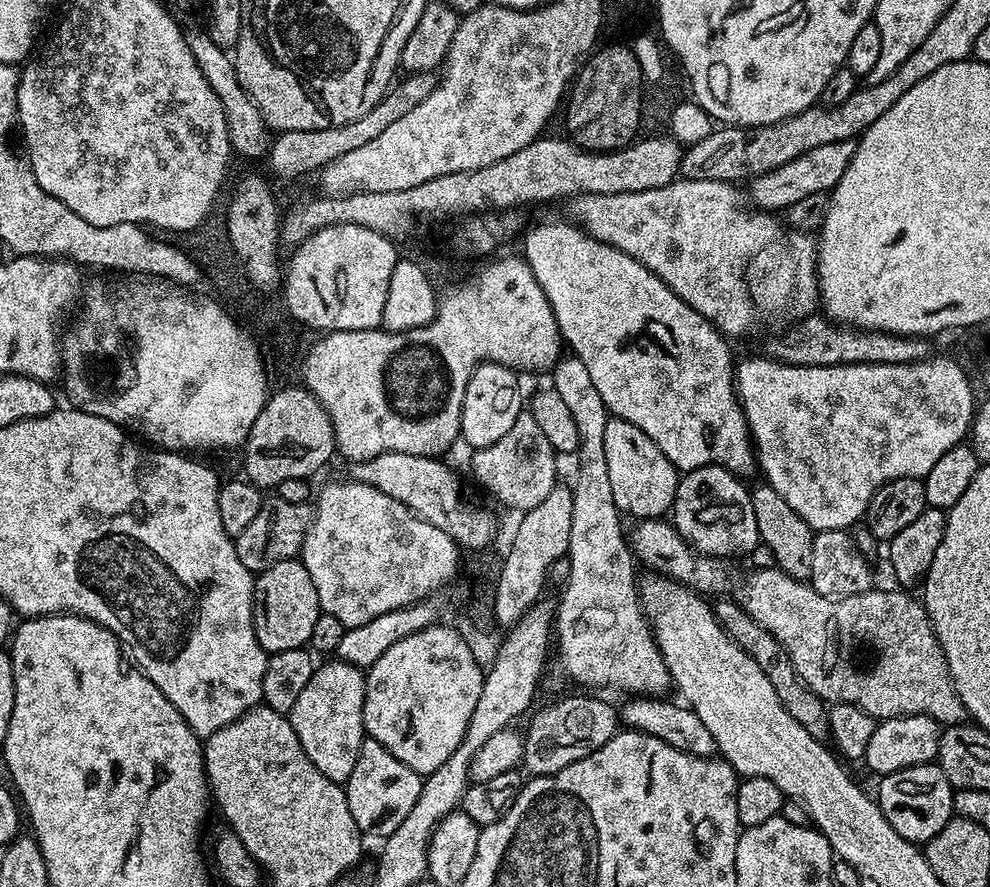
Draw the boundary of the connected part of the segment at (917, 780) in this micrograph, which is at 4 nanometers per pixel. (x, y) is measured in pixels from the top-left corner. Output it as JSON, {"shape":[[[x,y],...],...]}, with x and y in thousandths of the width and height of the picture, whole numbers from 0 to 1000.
{"shape":[[[928,861],[927,864],[915,864],[915,868],[900,870],[888,876],[889,897],[887,905],[895,927],[911,940],[919,950],[932,954],[937,950],[956,927],[962,923],[962,900],[964,890],[961,882],[952,873],[948,861]]]}

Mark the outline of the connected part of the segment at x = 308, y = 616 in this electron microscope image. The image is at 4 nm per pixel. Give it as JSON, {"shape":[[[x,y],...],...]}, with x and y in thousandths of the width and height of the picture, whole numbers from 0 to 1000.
{"shape":[[[300,629],[277,634],[277,638],[262,646],[258,655],[255,675],[257,715],[268,735],[274,737],[308,729],[313,715],[317,715],[317,701],[321,701],[324,689],[321,665],[317,665],[313,643],[309,643],[307,632]]]}

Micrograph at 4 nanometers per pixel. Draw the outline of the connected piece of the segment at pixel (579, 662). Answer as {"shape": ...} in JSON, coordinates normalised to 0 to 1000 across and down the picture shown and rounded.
{"shape":[[[577,399],[571,400],[563,408],[561,415],[557,416],[556,425],[557,436],[561,437],[564,444],[568,444],[568,453],[572,453],[576,467],[580,470],[580,476],[584,476],[584,494],[586,495],[586,507],[584,517],[586,524],[582,528],[582,546],[577,547],[578,560],[580,561],[580,584],[576,589],[576,616],[574,617],[574,626],[572,628],[572,637],[574,636],[574,655],[570,658],[570,669],[566,672],[566,682],[563,680],[560,685],[560,726],[566,729],[566,749],[570,752],[570,758],[578,767],[583,767],[586,771],[591,771],[591,777],[606,778],[602,776],[627,776],[633,782],[649,782],[652,785],[666,786],[674,776],[680,775],[679,761],[673,751],[673,746],[669,742],[667,731],[663,727],[662,716],[655,702],[655,697],[651,692],[649,685],[646,684],[646,673],[644,671],[644,648],[642,649],[643,632],[640,630],[635,610],[632,608],[632,595],[626,592],[628,587],[628,578],[620,566],[620,551],[616,549],[616,533],[612,526],[612,476],[616,471],[616,466],[612,453],[608,453],[608,449],[604,445],[604,440],[600,440],[600,430],[596,426],[596,421],[592,418],[592,413],[584,402]]]}

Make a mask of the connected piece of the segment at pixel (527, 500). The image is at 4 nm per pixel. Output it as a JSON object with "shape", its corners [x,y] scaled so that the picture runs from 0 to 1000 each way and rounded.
{"shape":[[[536,463],[525,466],[523,476],[515,480],[515,489],[503,494],[499,503],[480,506],[477,513],[477,532],[481,541],[493,555],[498,555],[509,568],[525,573],[526,578],[534,577],[552,563],[552,557],[560,552],[564,545],[562,537],[562,517],[564,511],[556,503],[556,494],[547,489],[543,476],[539,476]]]}

